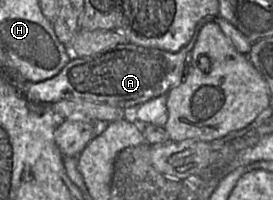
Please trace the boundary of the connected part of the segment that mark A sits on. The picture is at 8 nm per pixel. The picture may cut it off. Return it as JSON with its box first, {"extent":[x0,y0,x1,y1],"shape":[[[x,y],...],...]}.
{"extent":[21,16,253,110],"shape":[[[220,16],[201,19],[190,42],[178,52],[135,45],[118,30],[81,28],[69,45],[73,57],[64,68],[56,76],[44,81],[24,80],[21,91],[26,99],[34,101],[33,103],[83,99],[121,107],[124,110],[134,110],[152,98],[167,94],[183,80],[191,52],[203,26],[208,22],[218,24],[238,52],[246,55],[250,52],[253,43],[234,25]]]}

